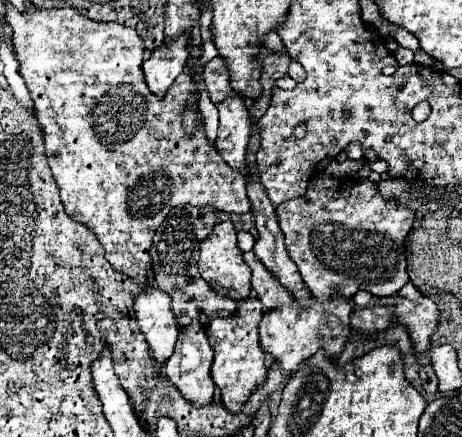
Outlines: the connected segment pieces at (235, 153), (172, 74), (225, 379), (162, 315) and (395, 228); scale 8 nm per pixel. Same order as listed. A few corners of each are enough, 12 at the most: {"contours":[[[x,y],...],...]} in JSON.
{"contours":[[[232,92],[216,106],[214,146],[234,170],[244,158],[250,118],[244,96]],[[188,38],[164,40],[142,70],[148,88],[164,96],[184,72]],[[244,298],[212,318],[212,380],[238,412],[266,378],[258,324],[264,308]],[[148,280],[134,300],[140,330],[162,368],[178,336],[172,300]],[[320,174],[276,208],[318,300],[396,294],[414,212]]]}

